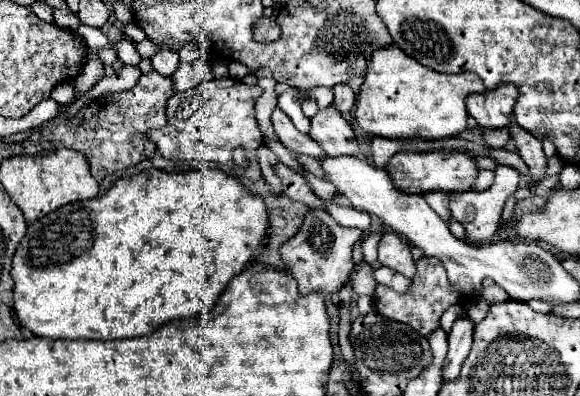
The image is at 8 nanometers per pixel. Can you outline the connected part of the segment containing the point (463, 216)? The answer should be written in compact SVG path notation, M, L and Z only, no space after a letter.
M499 164L495 170L495 184L481 192L481 194L453 194L449 200L449 212L453 216L453 220L461 222L463 228L467 230L467 238L479 244L489 244L493 242L491 238L495 236L497 228L499 228L499 218L501 218L501 210L505 200L517 190L517 182L519 182L519 172L515 168L503 166Z

